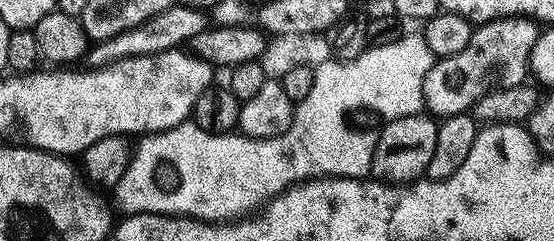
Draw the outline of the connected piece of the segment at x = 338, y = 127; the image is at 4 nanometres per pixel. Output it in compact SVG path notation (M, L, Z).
M407 33L402 39L393 41L393 45L368 46L356 59L323 63L315 68L309 97L295 104L293 125L284 135L272 139L251 139L238 133L214 135L198 127L194 121L178 123L168 131L144 134L134 148L131 164L125 169L120 183L113 188L114 202L117 207L119 202L120 209L127 215L177 215L204 221L235 221L239 219L235 211L246 216L270 203L287 188L308 179L370 176L373 149L379 140L376 128L381 121L417 115L424 110L425 77L435 61L435 55L429 45L425 45L422 34Z

